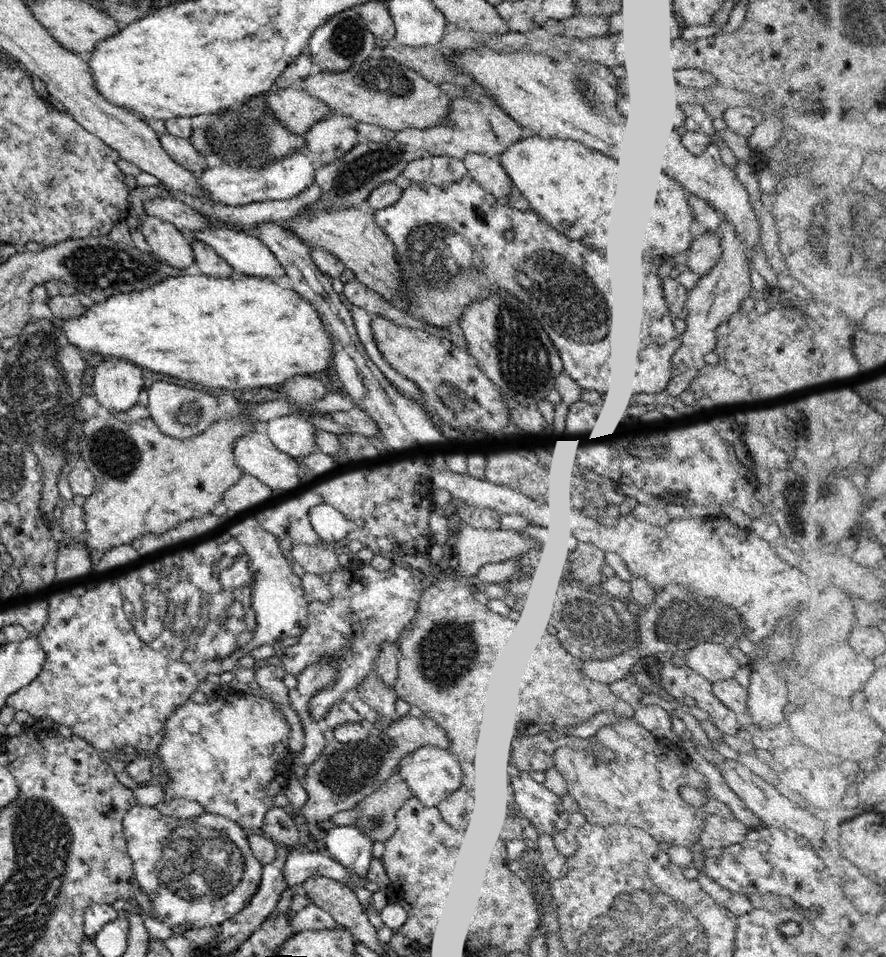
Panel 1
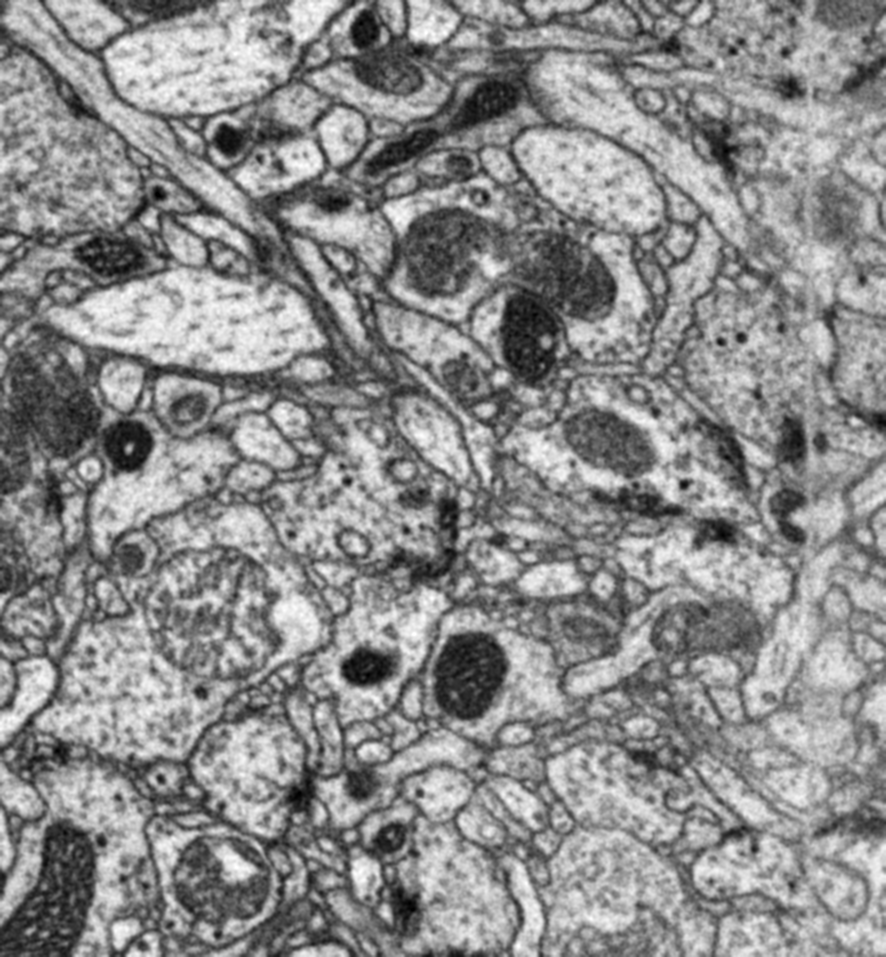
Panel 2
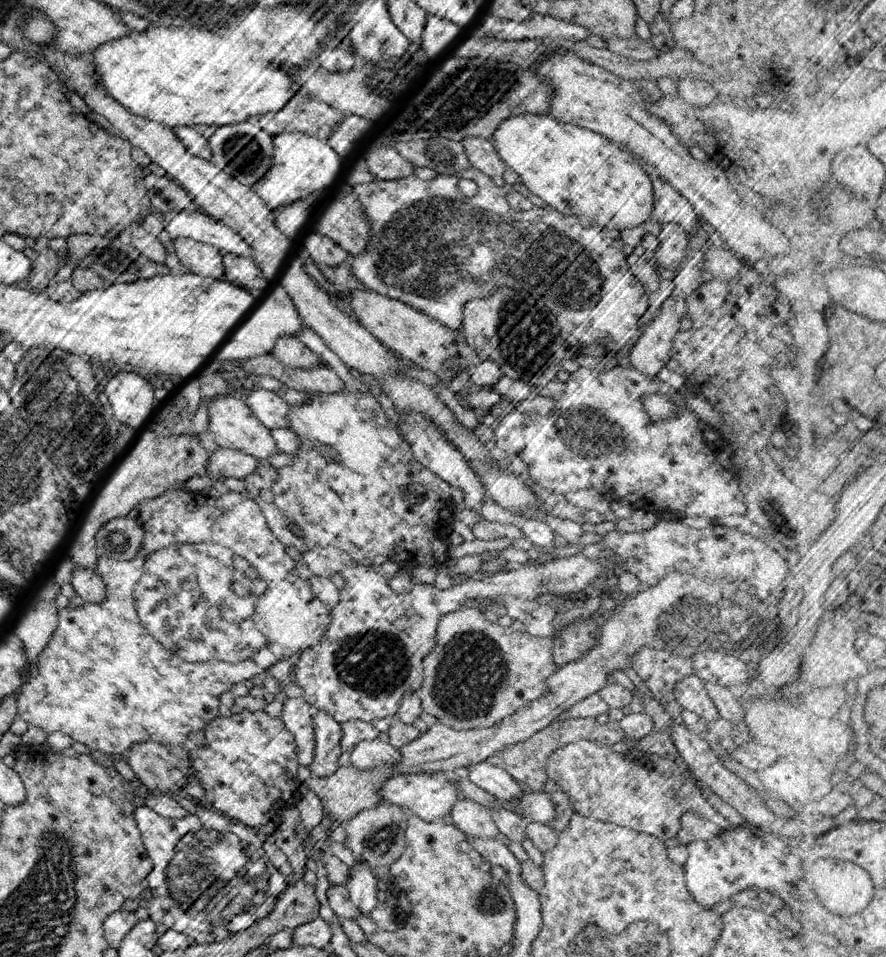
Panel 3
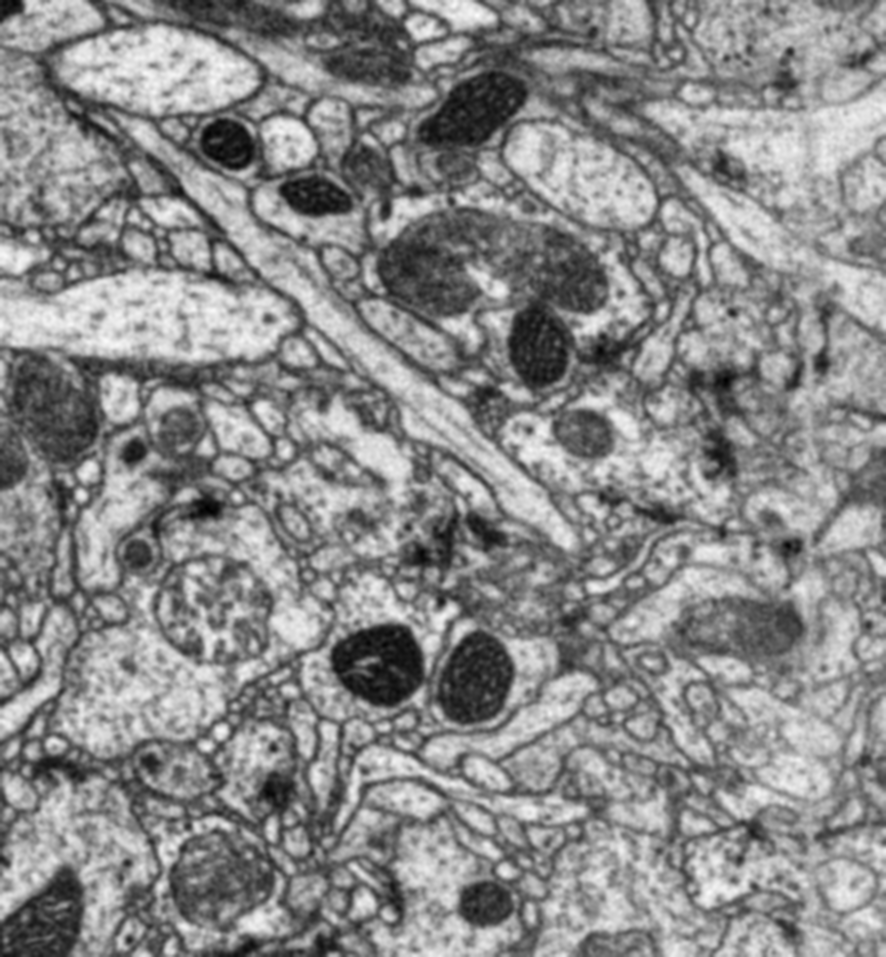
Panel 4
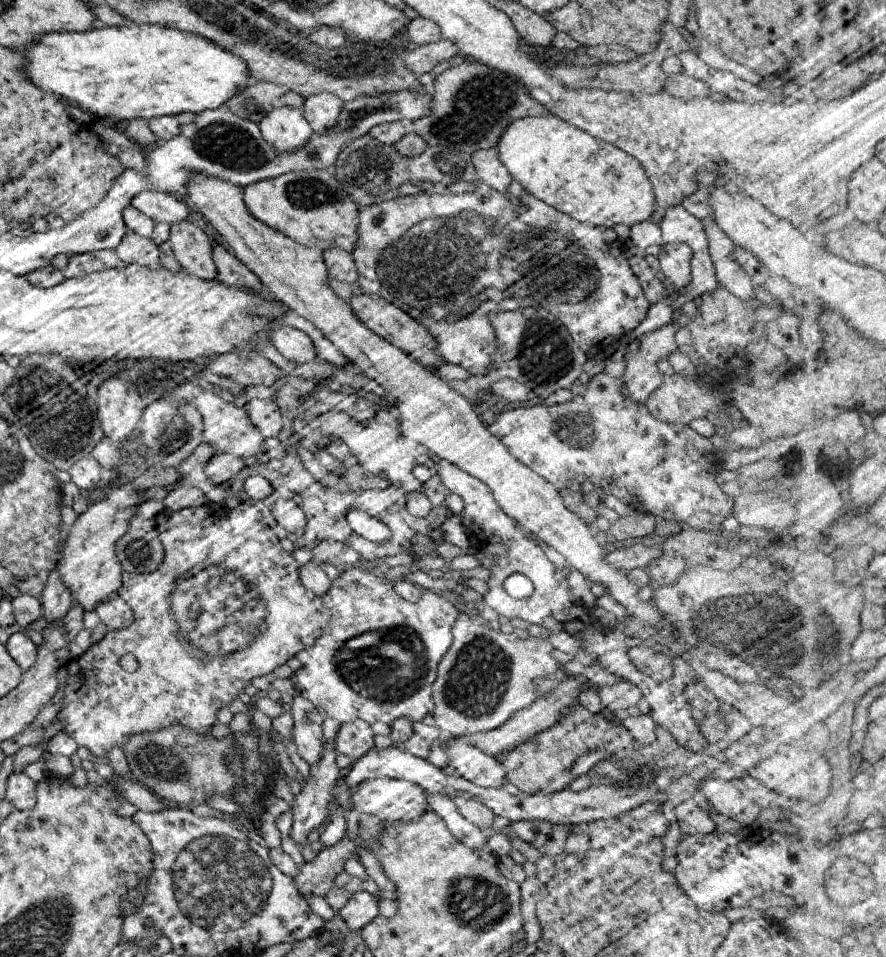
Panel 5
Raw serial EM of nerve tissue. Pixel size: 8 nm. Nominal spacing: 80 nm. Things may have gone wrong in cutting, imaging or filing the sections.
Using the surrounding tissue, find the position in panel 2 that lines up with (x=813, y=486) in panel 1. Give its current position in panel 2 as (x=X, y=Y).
(x=810, y=495)

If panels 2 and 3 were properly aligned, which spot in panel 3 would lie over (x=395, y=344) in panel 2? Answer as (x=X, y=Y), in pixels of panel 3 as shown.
(x=384, y=336)

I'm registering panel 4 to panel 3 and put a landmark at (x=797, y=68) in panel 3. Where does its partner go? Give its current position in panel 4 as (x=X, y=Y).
(x=806, y=75)

